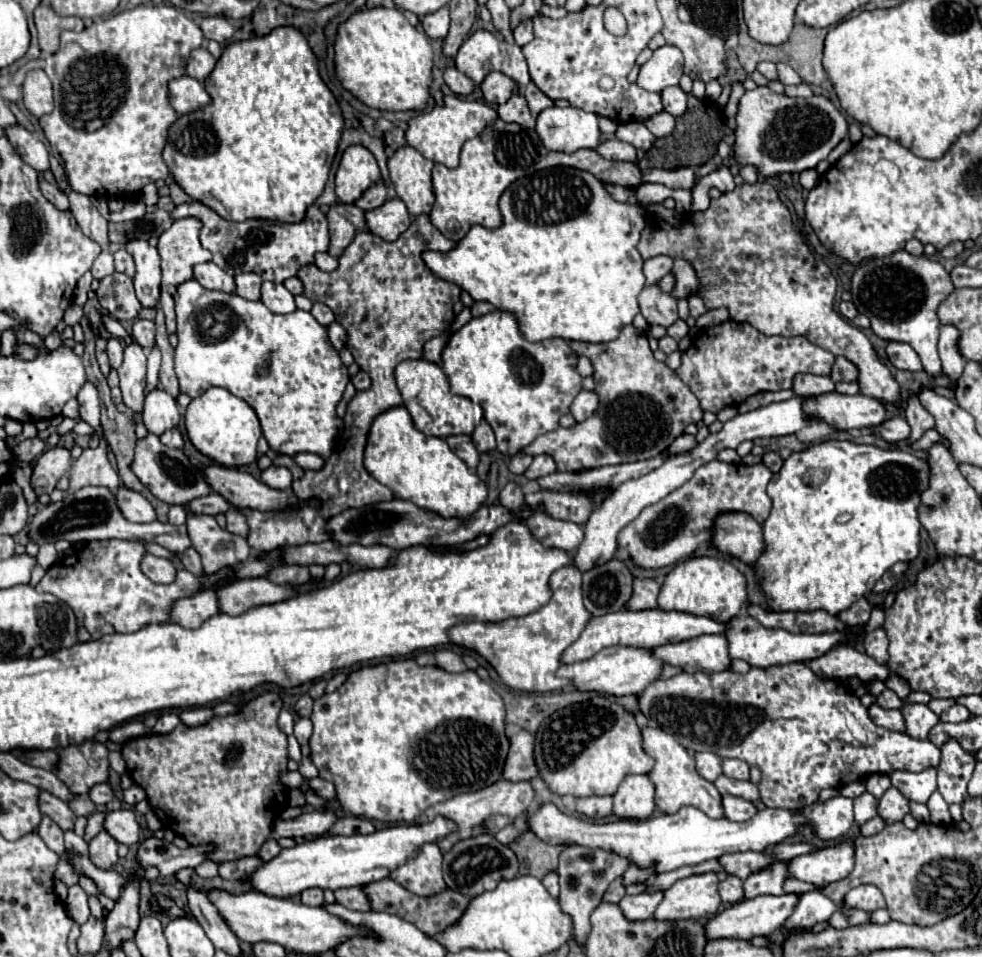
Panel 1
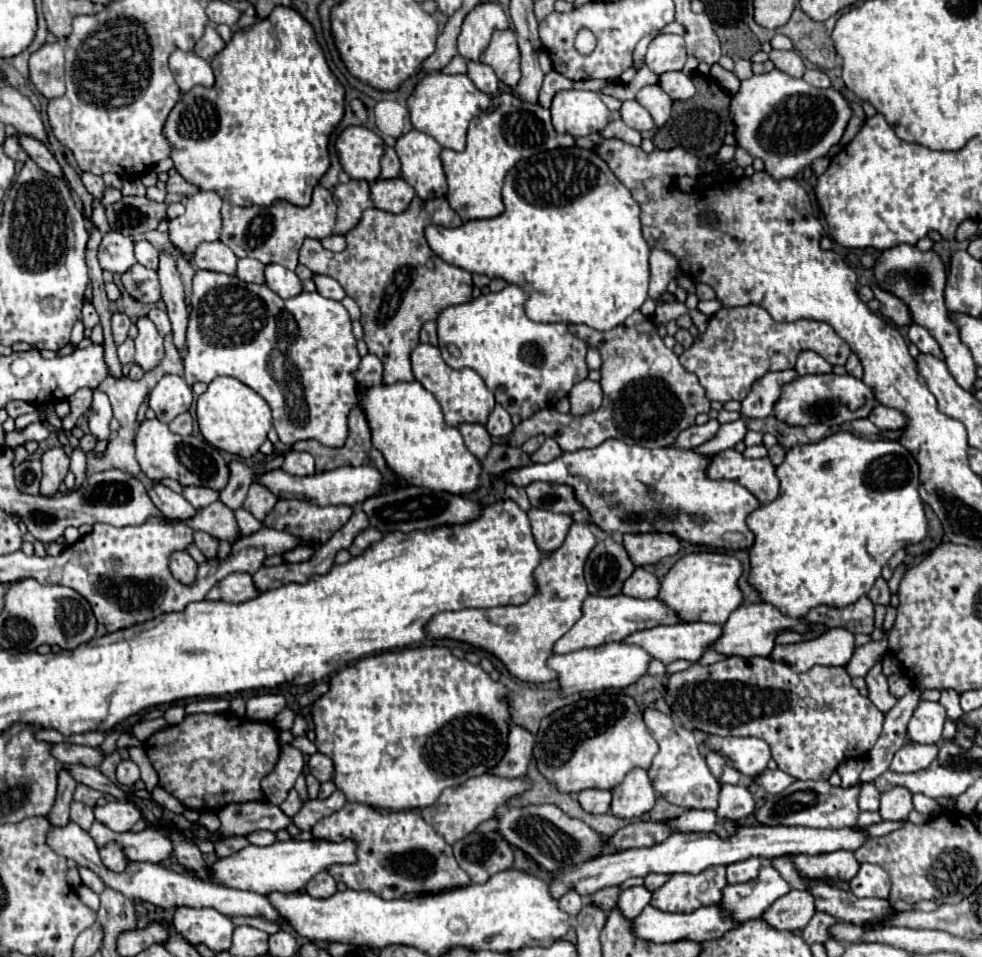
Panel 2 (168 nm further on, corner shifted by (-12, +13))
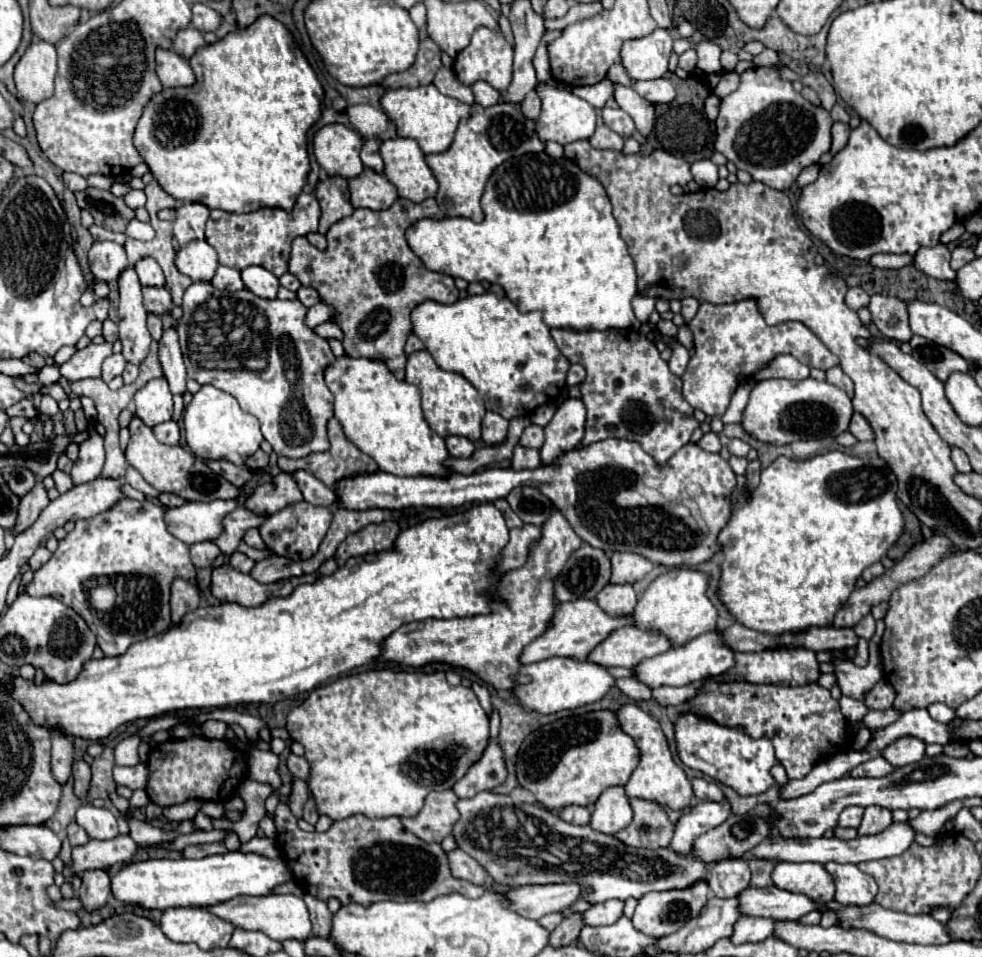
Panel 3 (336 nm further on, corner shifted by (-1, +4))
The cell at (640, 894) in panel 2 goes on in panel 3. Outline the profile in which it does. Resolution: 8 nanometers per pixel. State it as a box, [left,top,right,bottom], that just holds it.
[582,899,624,925]

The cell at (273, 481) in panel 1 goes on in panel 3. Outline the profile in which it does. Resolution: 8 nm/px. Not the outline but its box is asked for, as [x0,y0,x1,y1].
[292,471,338,507]

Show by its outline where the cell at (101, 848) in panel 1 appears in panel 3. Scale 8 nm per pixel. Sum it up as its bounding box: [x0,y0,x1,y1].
[78,869,110,911]

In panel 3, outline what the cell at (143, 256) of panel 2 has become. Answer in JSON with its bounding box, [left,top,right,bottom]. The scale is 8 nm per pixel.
[134,257,166,287]

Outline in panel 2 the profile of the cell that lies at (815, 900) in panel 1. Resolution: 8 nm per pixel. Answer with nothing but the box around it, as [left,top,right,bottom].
[765,890,815,930]

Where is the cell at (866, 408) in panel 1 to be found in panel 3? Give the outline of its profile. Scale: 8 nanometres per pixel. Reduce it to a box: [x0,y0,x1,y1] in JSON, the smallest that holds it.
[740,377,854,445]

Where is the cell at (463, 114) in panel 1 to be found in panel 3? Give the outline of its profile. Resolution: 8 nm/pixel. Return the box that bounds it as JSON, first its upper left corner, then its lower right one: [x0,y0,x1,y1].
[380,85,470,153]

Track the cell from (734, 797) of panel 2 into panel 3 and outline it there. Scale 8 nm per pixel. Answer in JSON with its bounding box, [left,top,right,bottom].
[670,801,730,855]

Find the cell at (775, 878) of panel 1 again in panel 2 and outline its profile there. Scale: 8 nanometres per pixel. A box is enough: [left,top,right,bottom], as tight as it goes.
[721,866,791,918]

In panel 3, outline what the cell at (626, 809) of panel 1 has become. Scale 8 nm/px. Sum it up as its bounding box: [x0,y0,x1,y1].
[590,787,632,835]

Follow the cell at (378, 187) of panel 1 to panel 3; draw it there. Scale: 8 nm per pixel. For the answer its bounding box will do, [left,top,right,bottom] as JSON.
[360,137,384,173]

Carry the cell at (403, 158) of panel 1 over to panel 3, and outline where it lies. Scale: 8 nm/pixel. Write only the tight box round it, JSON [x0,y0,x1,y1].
[380,139,438,203]

